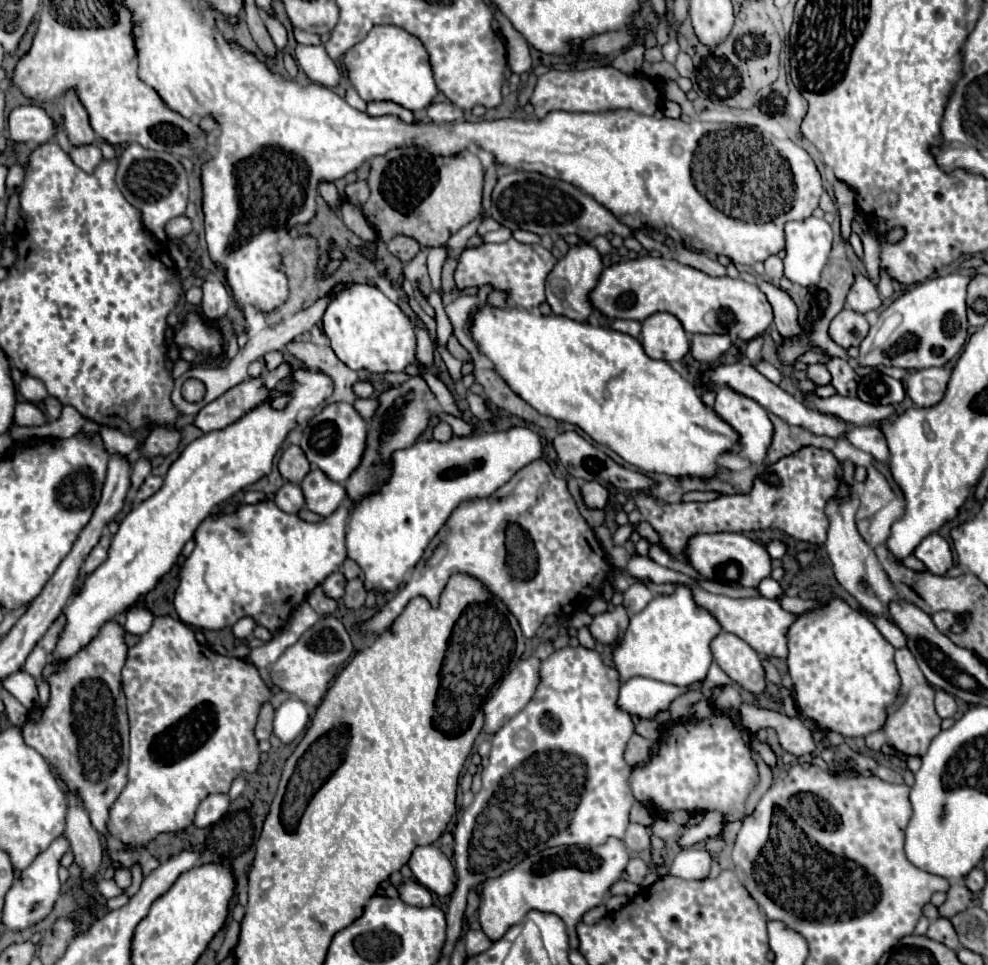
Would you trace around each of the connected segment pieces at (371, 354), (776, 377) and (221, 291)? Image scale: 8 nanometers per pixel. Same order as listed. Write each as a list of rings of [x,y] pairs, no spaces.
[[[354,280],[340,282],[330,290],[330,304],[324,312],[324,332],[332,342],[336,356],[352,370],[370,370],[376,374],[402,372],[416,356],[414,326],[408,316],[386,298],[376,286],[358,284]]]
[[[758,362],[756,370],[760,370],[760,374],[764,374],[774,384],[780,384],[780,380],[782,380],[782,374],[772,364],[768,364],[768,362]]]
[[[206,278],[202,284],[204,298],[202,298],[202,314],[208,320],[220,320],[230,308],[230,294],[222,280]]]

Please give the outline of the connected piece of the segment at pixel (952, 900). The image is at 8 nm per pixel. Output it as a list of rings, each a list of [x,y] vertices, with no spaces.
[[[952,884],[946,892],[946,902],[938,908],[938,912],[942,918],[952,918],[966,910],[968,904],[972,904],[972,892],[964,884]]]

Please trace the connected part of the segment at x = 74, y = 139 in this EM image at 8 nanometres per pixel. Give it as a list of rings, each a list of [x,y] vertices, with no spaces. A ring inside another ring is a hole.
[[[76,90],[64,92],[62,106],[64,106],[64,126],[66,126],[70,142],[72,144],[92,144],[94,142],[94,130],[90,128],[88,112],[82,106]]]

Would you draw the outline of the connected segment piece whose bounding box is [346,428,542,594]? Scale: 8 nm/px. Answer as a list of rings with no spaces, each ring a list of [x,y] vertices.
[[[510,428],[470,438],[454,436],[448,442],[416,440],[410,448],[394,452],[390,478],[378,492],[356,502],[350,512],[346,550],[348,558],[362,570],[364,588],[376,594],[394,592],[462,500],[492,496],[520,468],[540,456],[540,436],[530,428]]]

